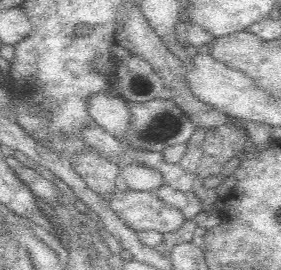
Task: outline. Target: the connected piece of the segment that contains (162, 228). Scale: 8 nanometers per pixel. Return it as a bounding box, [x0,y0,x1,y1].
[109,191,185,236]

